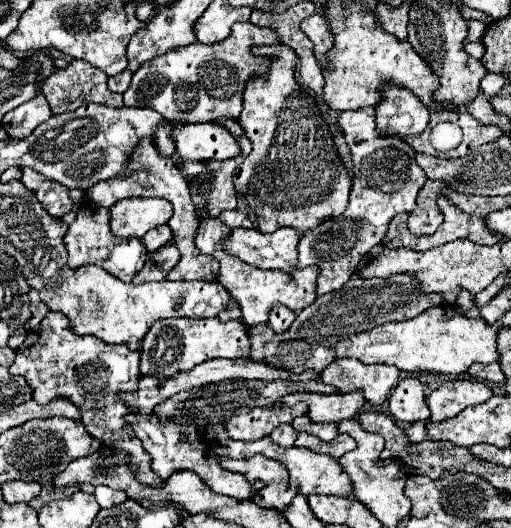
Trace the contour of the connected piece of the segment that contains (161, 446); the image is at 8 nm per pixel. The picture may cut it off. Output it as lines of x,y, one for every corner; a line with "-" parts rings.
131,414
131,416
125,416
125,420
131,424
135,436
143,442
145,452
151,454
153,472
161,480
167,480
167,476
175,474
175,472
191,470
213,492
225,494
225,496
231,496
231,498
237,498
237,500
251,500
253,494
259,492
265,486
263,482
251,484
243,474
235,474
235,472
227,472
227,470
219,468
215,452
211,448
207,448
205,442
199,440
199,430
195,426
187,424
187,420
183,420
181,424
159,424
159,420
155,420
155,416
151,416
151,414

